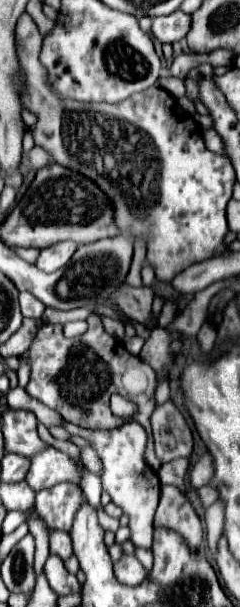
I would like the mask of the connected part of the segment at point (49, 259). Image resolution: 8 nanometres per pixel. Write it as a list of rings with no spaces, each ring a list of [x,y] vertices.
[[[62,241],[60,245],[52,245],[48,249],[42,249],[40,257],[36,259],[34,265],[44,273],[52,273],[52,271],[60,269],[62,265],[66,265],[66,261],[70,261],[76,247],[78,245],[74,245],[72,241]]]

